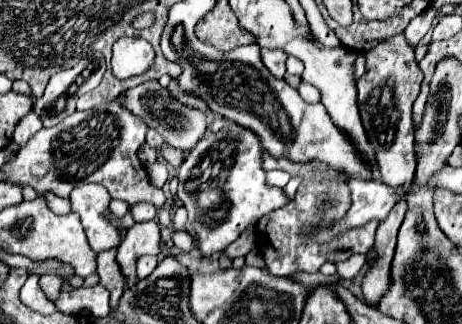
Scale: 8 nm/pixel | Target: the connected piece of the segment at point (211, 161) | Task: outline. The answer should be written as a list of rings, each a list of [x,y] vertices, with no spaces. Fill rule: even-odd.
[[[227,122],[219,132],[207,130],[203,140],[189,152],[179,168],[177,196],[187,208],[185,232],[193,238],[203,258],[223,252],[249,224],[289,202],[281,188],[265,184],[259,138],[233,122]]]

